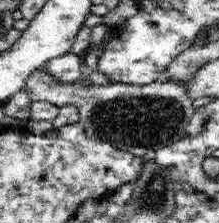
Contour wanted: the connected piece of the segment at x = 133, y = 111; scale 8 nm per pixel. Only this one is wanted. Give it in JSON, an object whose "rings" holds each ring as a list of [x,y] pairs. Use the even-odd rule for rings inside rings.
{"rings":[[[49,63],[32,69],[20,89],[27,94],[31,103],[45,101],[60,108],[69,105],[74,107],[89,139],[109,142],[121,151],[147,159],[145,163],[153,161],[160,148],[186,135],[187,125],[195,111],[193,101],[184,96],[181,83],[159,80],[144,86],[134,86],[96,78],[91,84],[83,77],[74,82],[64,82],[55,79],[55,74],[49,70]]]}

